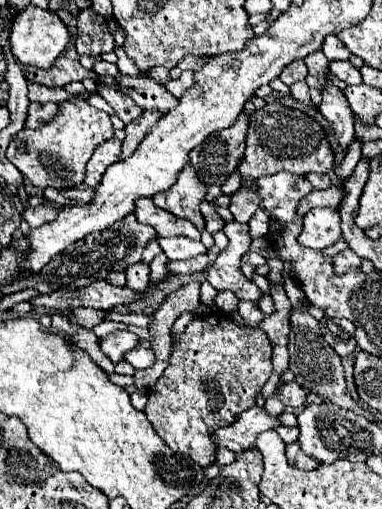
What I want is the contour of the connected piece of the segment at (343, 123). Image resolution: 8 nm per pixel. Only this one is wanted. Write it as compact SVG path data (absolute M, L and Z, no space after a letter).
M328 78L322 86L322 102L318 104L318 110L334 124L338 142L346 150L348 144L354 140L354 112L350 110L350 104L346 102L342 90Z

